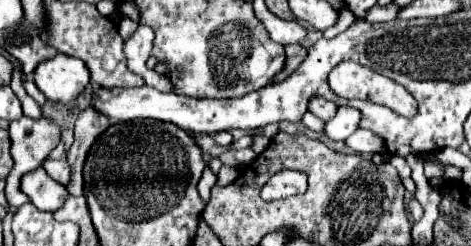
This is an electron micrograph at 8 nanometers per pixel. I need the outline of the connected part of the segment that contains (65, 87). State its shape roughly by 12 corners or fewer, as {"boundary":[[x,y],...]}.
{"boundary":[[58,53],[36,67],[46,99],[70,103],[90,75],[80,59]]}

